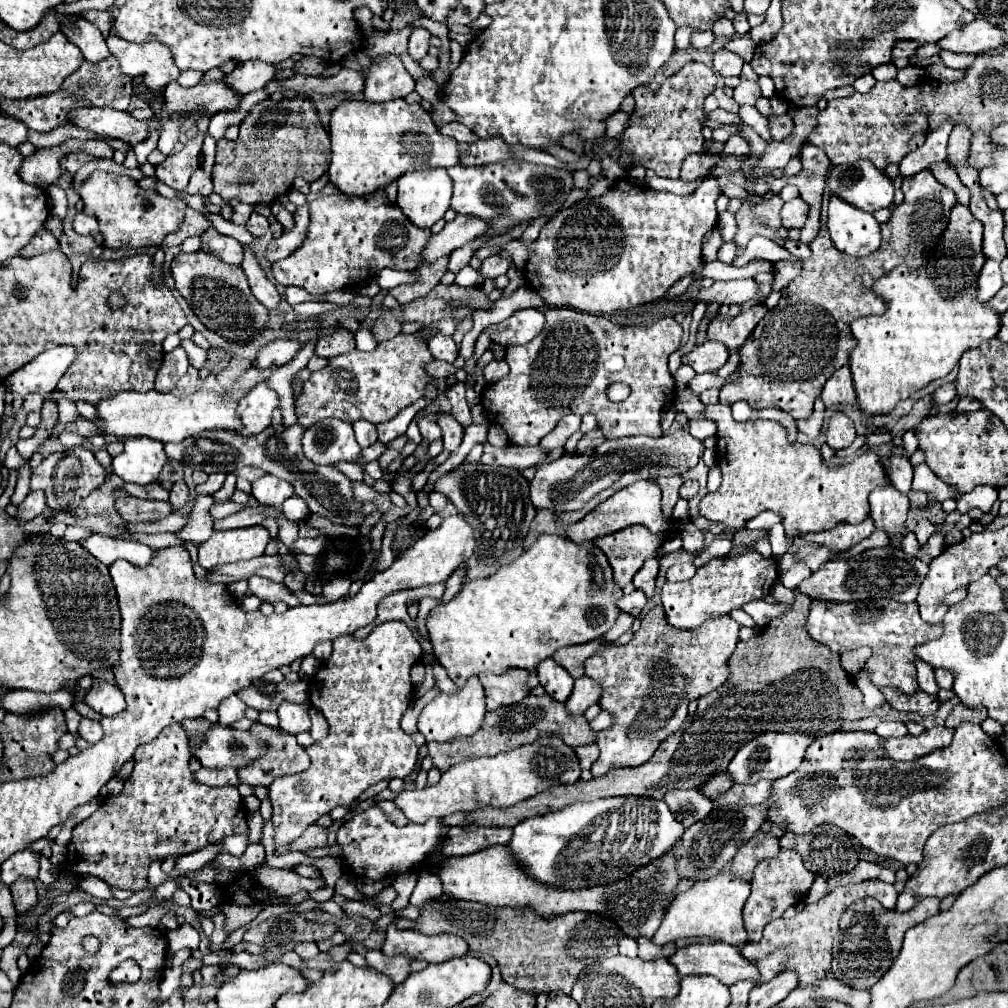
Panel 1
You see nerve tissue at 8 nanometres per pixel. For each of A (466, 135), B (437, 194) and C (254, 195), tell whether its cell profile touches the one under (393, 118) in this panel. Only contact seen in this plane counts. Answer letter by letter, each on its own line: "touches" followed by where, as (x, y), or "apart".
A: touches (447, 135)
B: touches (422, 169)
C: touches (329, 151)

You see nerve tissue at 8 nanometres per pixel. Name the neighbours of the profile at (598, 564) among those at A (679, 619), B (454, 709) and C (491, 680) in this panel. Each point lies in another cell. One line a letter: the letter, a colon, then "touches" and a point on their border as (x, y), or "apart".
A: apart
B: touches (467, 679)
C: touches (506, 668)

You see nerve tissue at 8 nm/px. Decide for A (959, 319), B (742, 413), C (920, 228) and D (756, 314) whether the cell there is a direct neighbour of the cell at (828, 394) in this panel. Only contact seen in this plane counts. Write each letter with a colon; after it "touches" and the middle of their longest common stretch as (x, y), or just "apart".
A: touches (853, 384)
B: apart
C: touches (830, 376)
D: apart

